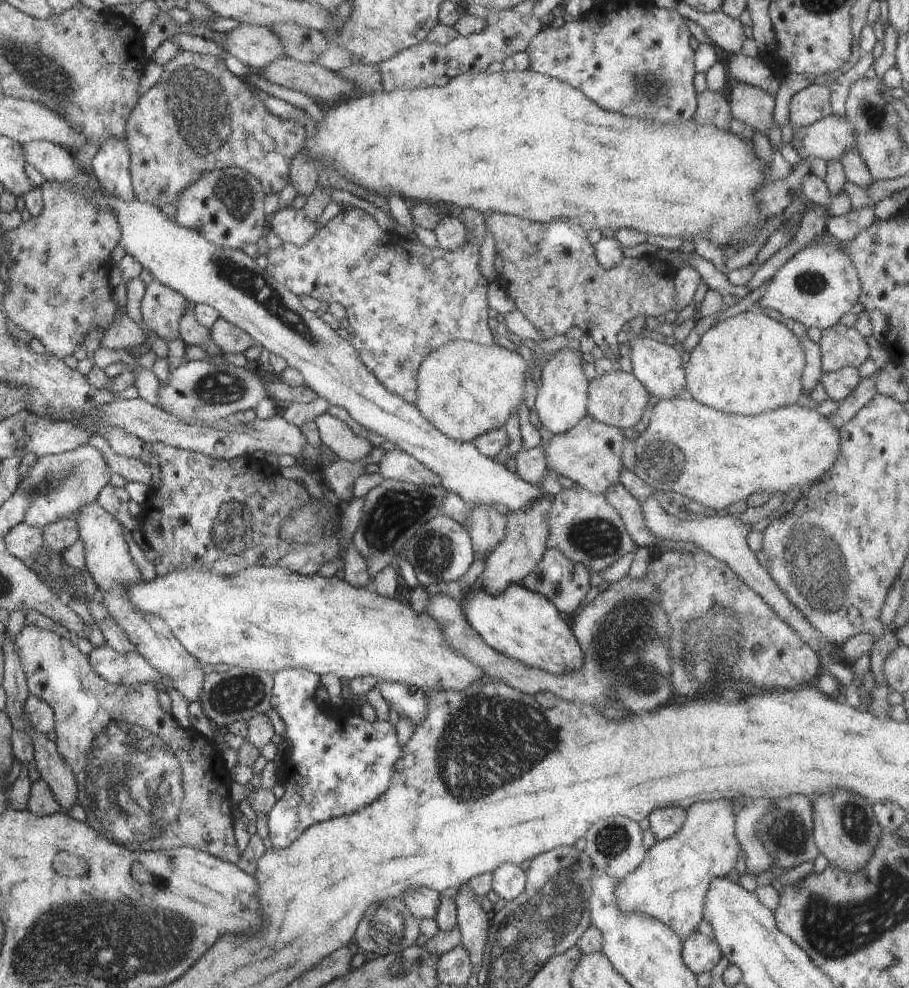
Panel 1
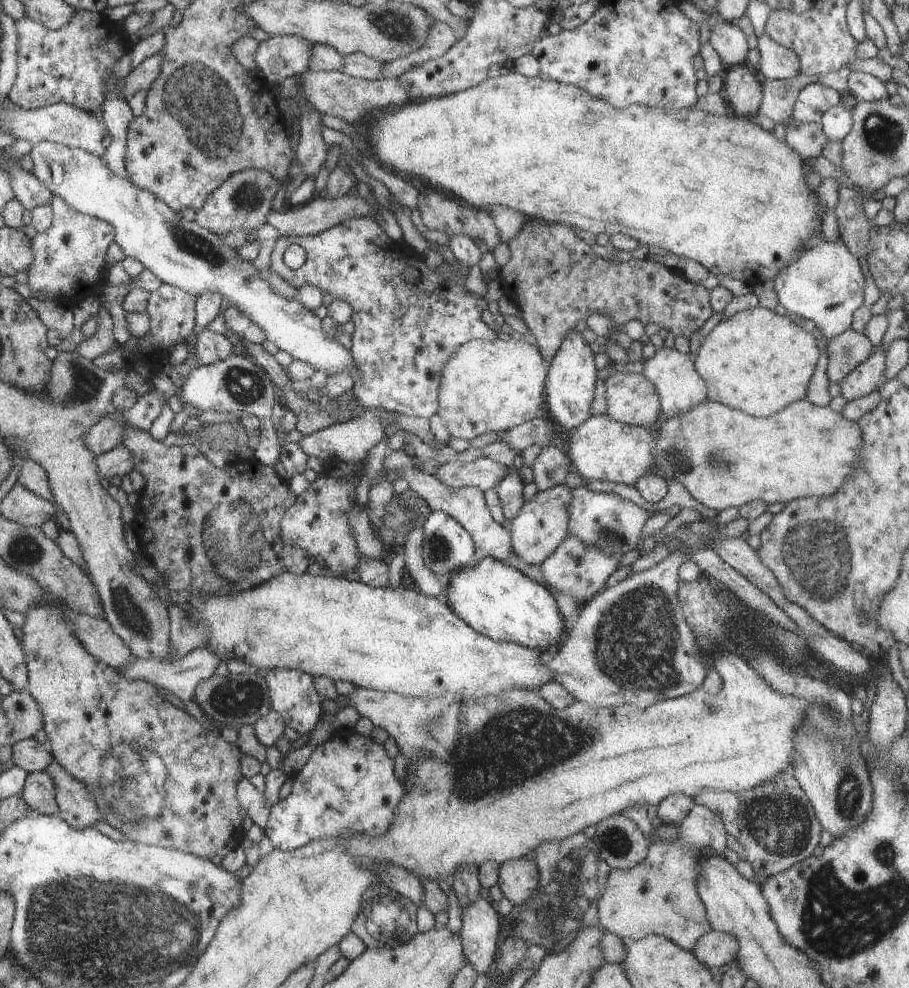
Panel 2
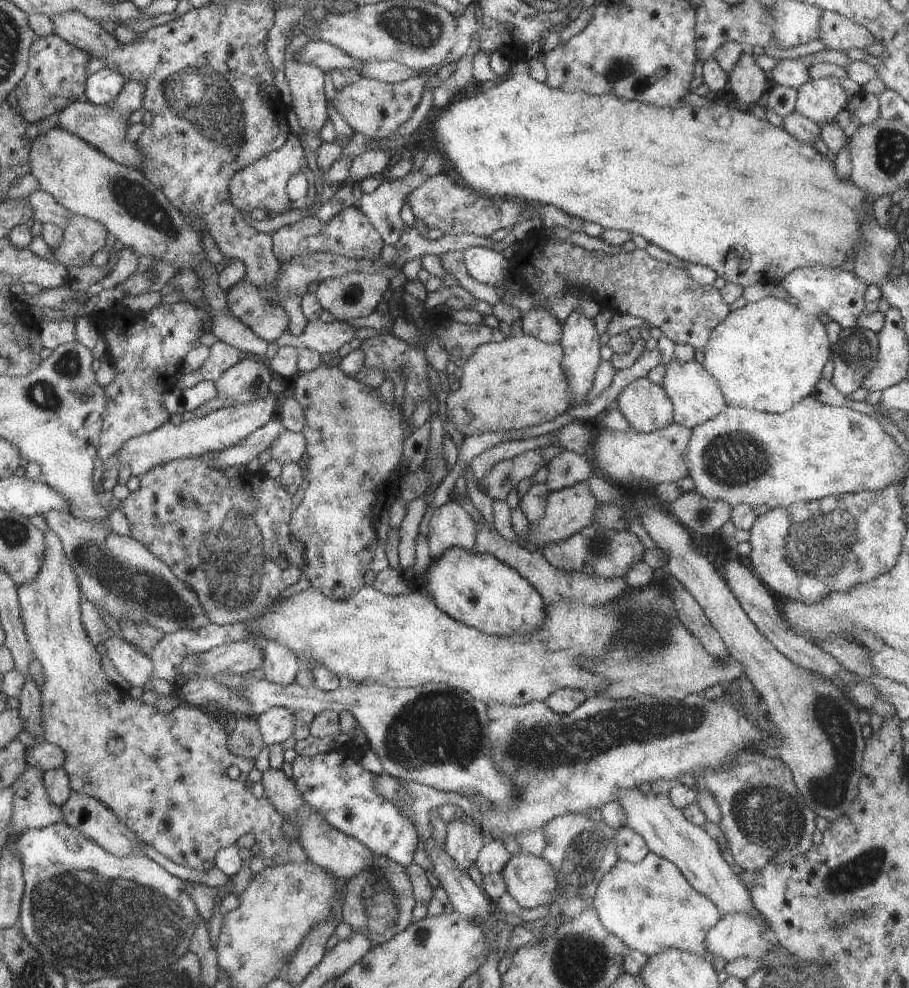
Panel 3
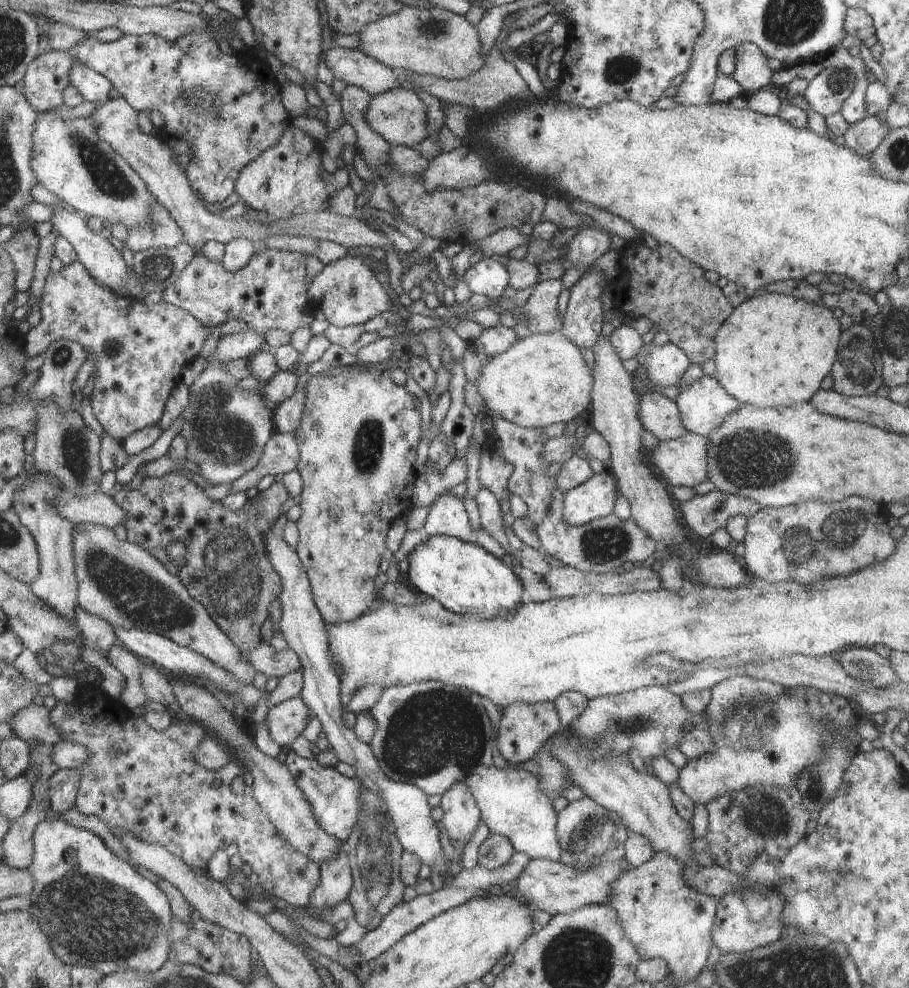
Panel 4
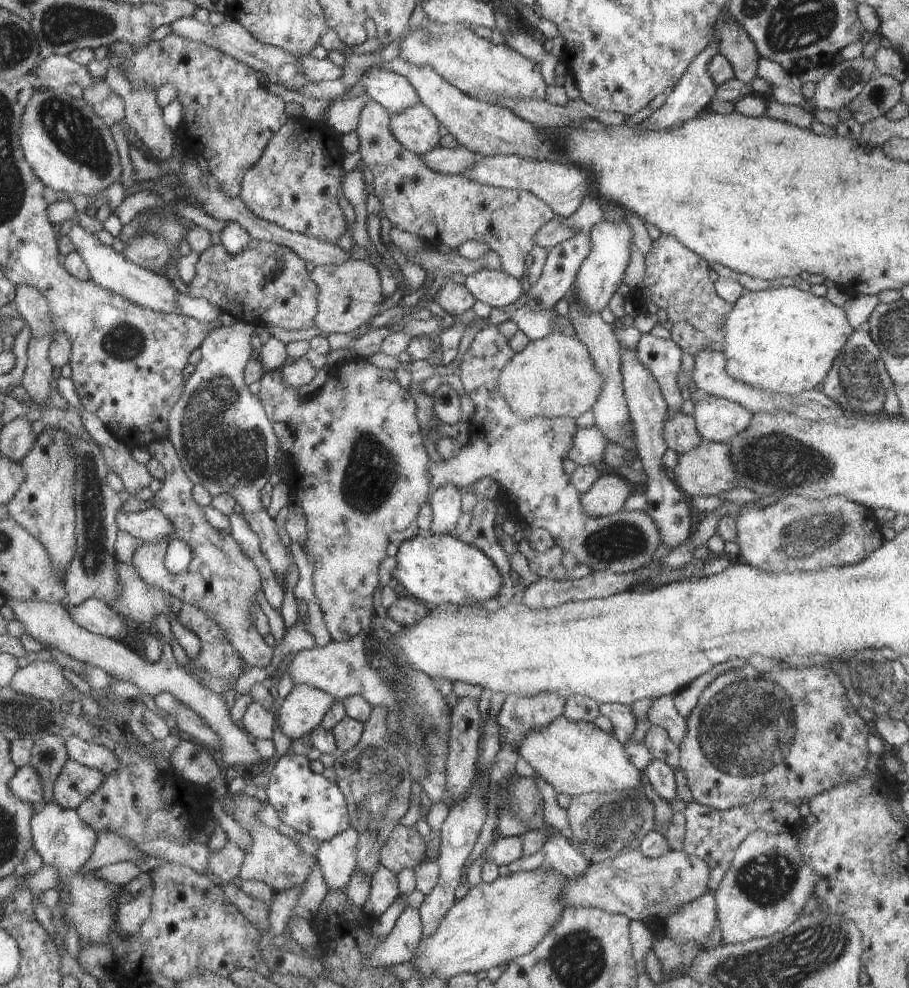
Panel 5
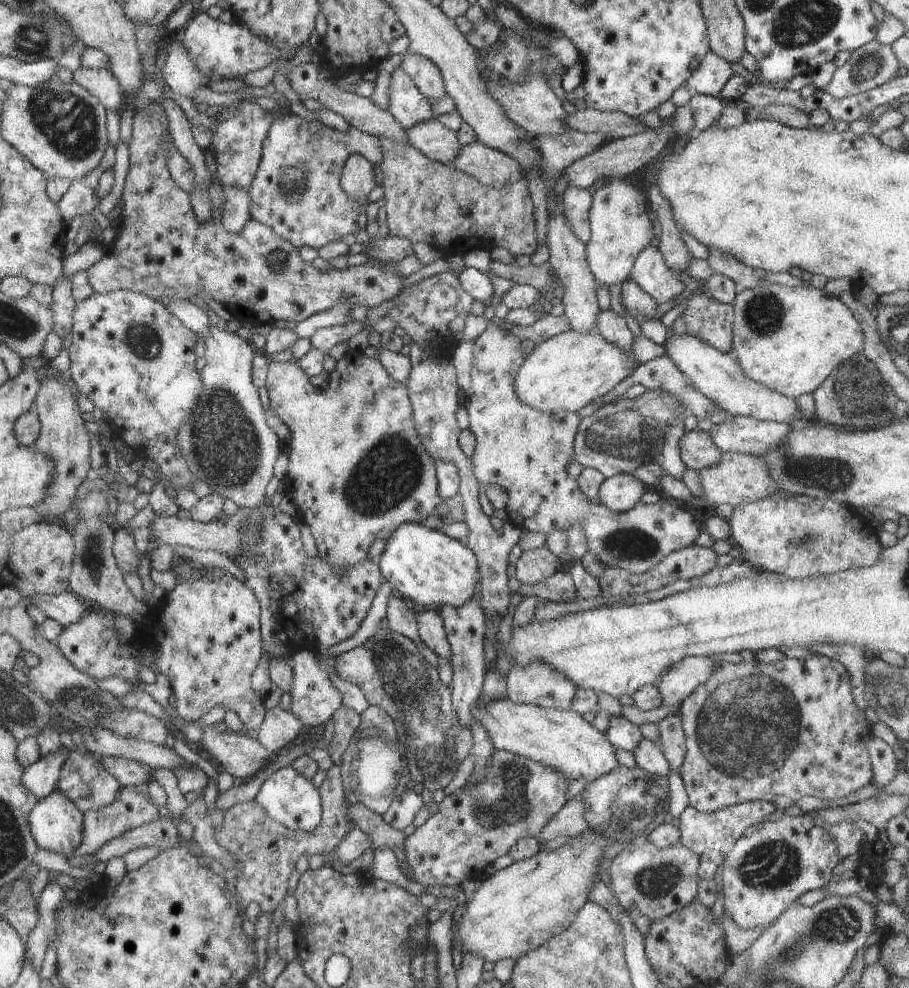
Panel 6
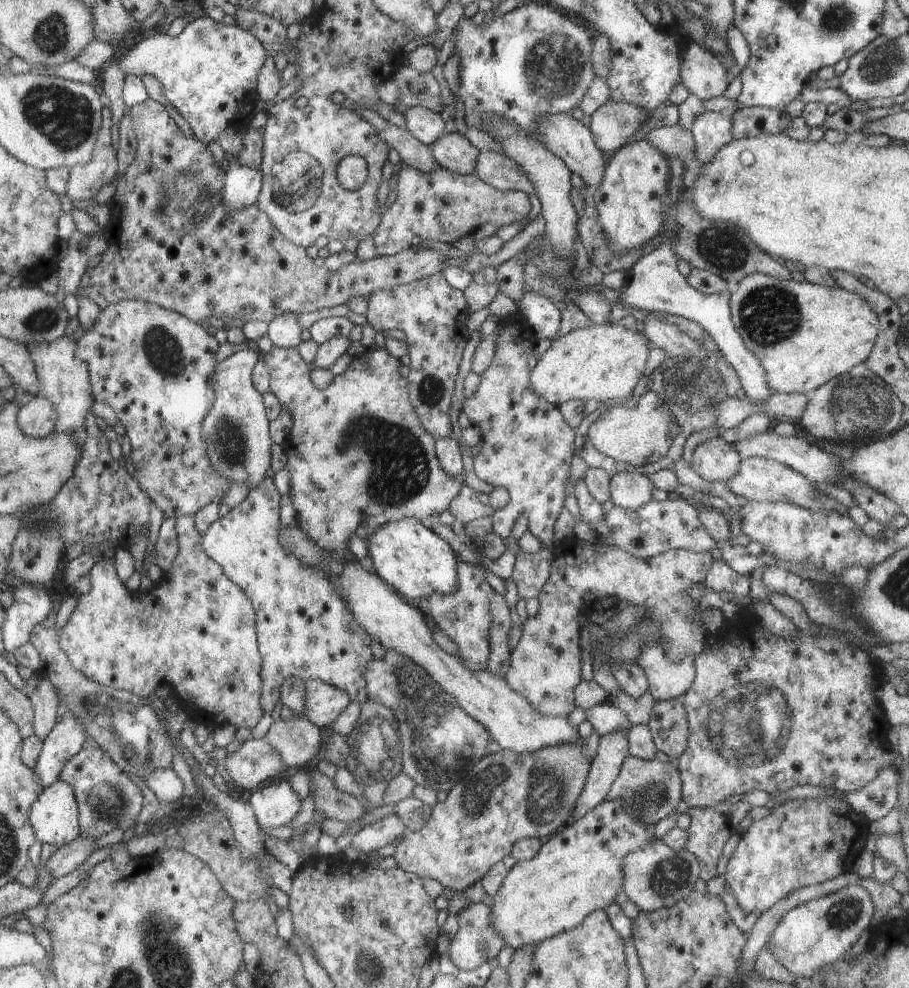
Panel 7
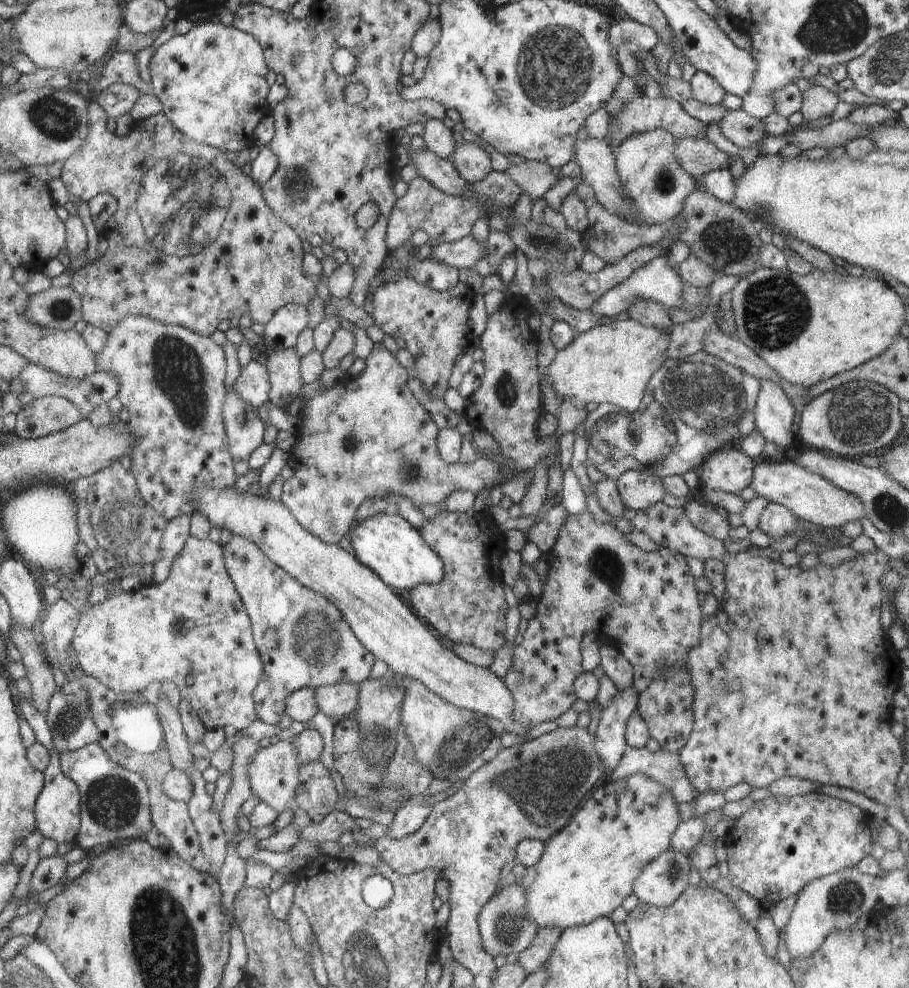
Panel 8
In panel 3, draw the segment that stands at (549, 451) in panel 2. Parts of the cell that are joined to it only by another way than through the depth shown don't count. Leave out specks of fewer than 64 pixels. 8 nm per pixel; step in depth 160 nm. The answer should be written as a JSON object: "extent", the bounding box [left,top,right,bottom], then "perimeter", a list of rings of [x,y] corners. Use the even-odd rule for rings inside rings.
{"extent":[545,450,594,491],"perimeter":[[[564,450],[545,466],[549,470],[545,484],[550,491],[575,486],[594,476],[594,465],[590,459],[571,451]]]}

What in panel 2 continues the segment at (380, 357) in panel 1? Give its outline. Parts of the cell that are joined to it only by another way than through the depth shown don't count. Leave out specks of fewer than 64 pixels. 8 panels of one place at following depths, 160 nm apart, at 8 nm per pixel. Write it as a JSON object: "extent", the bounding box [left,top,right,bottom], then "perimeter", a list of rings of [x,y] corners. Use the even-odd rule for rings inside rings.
{"extent":[271,217,501,418],"perimeter":[[[360,217],[357,219],[348,219],[343,223],[337,224],[336,226],[330,227],[328,230],[319,232],[315,235],[278,235],[272,254],[271,254],[271,266],[278,274],[279,277],[285,278],[295,286],[297,289],[303,284],[311,284],[319,288],[323,293],[329,292],[334,299],[344,300],[348,302],[352,309],[352,324],[354,324],[354,333],[352,337],[352,348],[350,348],[350,354],[354,359],[355,365],[357,366],[358,378],[354,383],[352,394],[355,398],[366,408],[380,407],[384,411],[397,412],[401,415],[406,416],[421,416],[422,418],[430,418],[437,413],[438,410],[438,391],[439,391],[439,379],[441,378],[441,370],[443,366],[455,355],[457,349],[468,341],[480,339],[483,341],[494,342],[501,335],[497,335],[486,323],[481,319],[481,312],[488,308],[487,300],[476,296],[474,294],[466,294],[466,288],[464,281],[466,276],[461,276],[458,272],[459,266],[452,266],[448,263],[443,263],[436,270],[432,271],[425,261],[426,257],[423,253],[419,253],[411,247],[405,240],[402,242],[393,241],[383,230],[378,223],[368,217]],[[290,244],[298,244],[302,246],[306,251],[306,261],[299,269],[290,269],[284,261],[283,254],[286,252],[286,248]]]}

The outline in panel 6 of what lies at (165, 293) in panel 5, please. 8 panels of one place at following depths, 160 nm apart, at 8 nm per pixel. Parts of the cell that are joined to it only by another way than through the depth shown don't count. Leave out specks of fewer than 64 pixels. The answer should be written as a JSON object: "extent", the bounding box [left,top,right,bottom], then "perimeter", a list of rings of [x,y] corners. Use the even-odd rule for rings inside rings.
{"extent":[160,298,284,508],"perimeter":[[[170,298],[170,302],[160,304],[202,339],[206,348],[205,366],[200,372],[202,392],[188,418],[178,426],[176,436],[190,474],[238,507],[258,508],[266,498],[266,487],[273,478],[274,466],[284,447],[266,424],[266,410],[252,382],[252,360],[256,350],[250,341],[210,324],[207,312],[188,299],[184,302],[180,298]]]}

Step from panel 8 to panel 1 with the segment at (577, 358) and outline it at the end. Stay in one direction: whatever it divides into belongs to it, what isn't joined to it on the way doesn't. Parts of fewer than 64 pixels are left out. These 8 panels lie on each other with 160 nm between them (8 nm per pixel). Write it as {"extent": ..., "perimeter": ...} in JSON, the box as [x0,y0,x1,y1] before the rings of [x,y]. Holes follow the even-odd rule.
{"extent":[415,340,529,443],"perimeter":[[[452,340],[432,351],[421,363],[417,374],[415,407],[438,432],[448,438],[470,443],[494,429],[501,429],[525,398],[525,381],[529,376],[526,351],[511,351],[499,345],[486,346],[472,341]]]}

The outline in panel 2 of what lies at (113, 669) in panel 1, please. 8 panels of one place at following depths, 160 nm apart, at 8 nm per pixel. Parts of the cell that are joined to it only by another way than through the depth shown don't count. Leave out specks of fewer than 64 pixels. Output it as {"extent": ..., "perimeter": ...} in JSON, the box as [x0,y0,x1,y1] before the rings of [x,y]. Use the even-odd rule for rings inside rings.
{"extent":[118,647,224,704],"perimeter":[[[204,647],[192,650],[189,655],[176,662],[160,661],[156,658],[148,660],[132,658],[129,665],[121,671],[118,670],[118,672],[129,681],[146,681],[156,688],[166,689],[185,704],[192,700],[194,689],[198,686],[198,683],[214,675],[214,670],[222,661],[224,660],[215,652],[212,652],[208,647]]]}

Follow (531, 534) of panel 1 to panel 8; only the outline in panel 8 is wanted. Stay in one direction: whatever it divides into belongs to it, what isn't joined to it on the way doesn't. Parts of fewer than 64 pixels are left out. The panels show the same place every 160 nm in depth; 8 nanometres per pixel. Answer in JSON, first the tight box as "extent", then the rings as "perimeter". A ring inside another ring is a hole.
{"extent":[615,470,664,511],"perimeter":[[[629,470],[615,479],[615,485],[626,508],[643,511],[664,498],[663,482],[646,471]]]}

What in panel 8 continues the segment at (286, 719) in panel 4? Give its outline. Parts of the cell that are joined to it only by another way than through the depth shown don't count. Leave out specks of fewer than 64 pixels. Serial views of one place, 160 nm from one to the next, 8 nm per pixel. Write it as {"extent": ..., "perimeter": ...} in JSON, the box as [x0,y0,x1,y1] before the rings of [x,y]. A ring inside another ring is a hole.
{"extent":[313,682,359,722],"perimeter":[[[338,682],[313,691],[319,711],[335,722],[354,715],[359,705],[359,685],[354,683]]]}

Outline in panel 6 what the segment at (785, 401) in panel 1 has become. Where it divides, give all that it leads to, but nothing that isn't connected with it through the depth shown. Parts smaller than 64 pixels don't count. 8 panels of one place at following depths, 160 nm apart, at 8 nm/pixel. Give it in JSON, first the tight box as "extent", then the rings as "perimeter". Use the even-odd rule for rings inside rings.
{"extent":[728,284,862,398],"perimeter":[[[764,284],[754,289],[739,289],[733,303],[732,346],[728,353],[742,368],[742,374],[749,380],[770,388],[788,398],[798,398],[814,393],[830,372],[833,372],[846,358],[862,351],[862,328],[849,309],[834,295],[812,285],[788,287],[780,284]]]}

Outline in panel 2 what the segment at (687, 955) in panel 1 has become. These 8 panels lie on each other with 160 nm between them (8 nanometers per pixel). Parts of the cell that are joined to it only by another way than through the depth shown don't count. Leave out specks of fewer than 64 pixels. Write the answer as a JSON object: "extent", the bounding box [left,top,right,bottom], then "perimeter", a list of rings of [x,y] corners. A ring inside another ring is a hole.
{"extent":[692,928,739,969],"perimeter":[[[711,928],[698,939],[692,952],[703,965],[716,969],[733,963],[737,958],[738,949],[739,944],[735,936]]]}

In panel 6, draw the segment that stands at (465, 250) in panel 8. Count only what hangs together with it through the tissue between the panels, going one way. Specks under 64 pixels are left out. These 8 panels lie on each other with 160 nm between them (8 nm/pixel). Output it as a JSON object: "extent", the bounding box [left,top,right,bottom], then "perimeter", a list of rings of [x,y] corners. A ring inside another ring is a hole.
{"extent":[58,102,405,325],"perimeter":[[[156,102],[135,112],[132,143],[129,145],[130,168],[119,200],[122,202],[122,212],[118,217],[120,222],[113,226],[116,240],[110,246],[109,253],[86,271],[86,278],[95,292],[107,294],[126,289],[157,299],[158,302],[170,302],[170,298],[180,298],[186,302],[187,299],[198,298],[198,294],[209,294],[240,323],[287,325],[291,321],[296,324],[304,322],[317,313],[334,308],[346,298],[354,305],[378,307],[402,291],[405,278],[392,262],[384,261],[382,266],[362,264],[348,270],[340,267],[330,272],[318,272],[312,263],[302,260],[300,250],[256,220],[248,220],[236,234],[228,232],[220,222],[200,224],[192,210],[190,195],[172,180],[168,172],[168,130],[166,114]],[[108,143],[109,149],[104,151],[104,157],[98,168],[95,168],[90,174],[86,174],[86,178],[74,180],[71,182],[68,192],[58,202],[60,215],[64,220],[82,216],[98,207],[100,200],[94,195],[98,189],[99,180],[105,171],[116,164],[116,158],[112,156],[112,144]]]}

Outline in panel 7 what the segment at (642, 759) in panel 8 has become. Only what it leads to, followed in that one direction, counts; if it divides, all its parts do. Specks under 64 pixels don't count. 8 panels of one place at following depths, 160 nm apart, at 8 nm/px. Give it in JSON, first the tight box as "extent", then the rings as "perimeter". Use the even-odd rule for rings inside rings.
{"extent":[606,754,683,824],"perimeter":[[[630,754],[624,759],[618,778],[611,784],[606,799],[614,800],[619,798],[625,809],[634,818],[640,819],[640,816],[642,816],[647,823],[656,824],[661,818],[676,811],[678,802],[683,800],[682,789],[682,779],[677,769],[676,761],[662,762],[657,758],[642,760]]]}

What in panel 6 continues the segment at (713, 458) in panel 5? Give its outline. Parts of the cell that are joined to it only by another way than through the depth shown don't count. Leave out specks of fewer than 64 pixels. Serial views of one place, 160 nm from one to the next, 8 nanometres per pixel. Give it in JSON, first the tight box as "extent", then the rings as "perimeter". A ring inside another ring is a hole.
{"extent":[698,452,778,508],"perimeter":[[[722,452],[718,464],[698,470],[702,490],[700,498],[713,508],[721,503],[730,504],[734,508],[764,498],[770,499],[778,490],[778,486],[770,478],[770,472],[766,468],[768,466],[762,462],[762,458],[736,452]]]}

